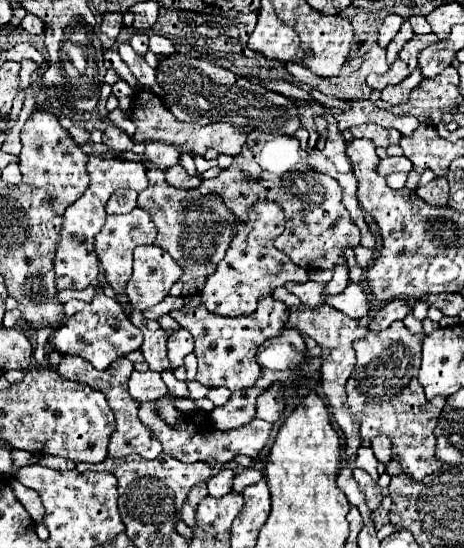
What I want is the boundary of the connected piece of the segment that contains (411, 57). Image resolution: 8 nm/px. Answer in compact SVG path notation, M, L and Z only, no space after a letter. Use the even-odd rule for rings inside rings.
M431 33L431 35L415 35L411 41L405 43L405 47L399 51L399 59L405 61L409 65L409 69L413 71L417 67L417 55L429 45L429 43L435 43L437 37Z

